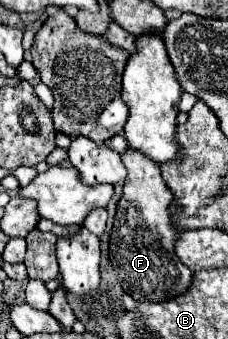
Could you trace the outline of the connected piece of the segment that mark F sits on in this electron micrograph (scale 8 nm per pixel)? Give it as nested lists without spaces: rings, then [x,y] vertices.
[[[127,149],[123,153],[123,163],[127,167],[127,179],[109,241],[111,263],[115,265],[115,273],[125,293],[135,301],[147,299],[153,303],[165,303],[165,299],[175,299],[187,293],[193,279],[193,271],[175,255],[175,239],[183,231],[173,225],[173,215],[169,211],[173,191],[165,185],[159,165],[139,151]]]

